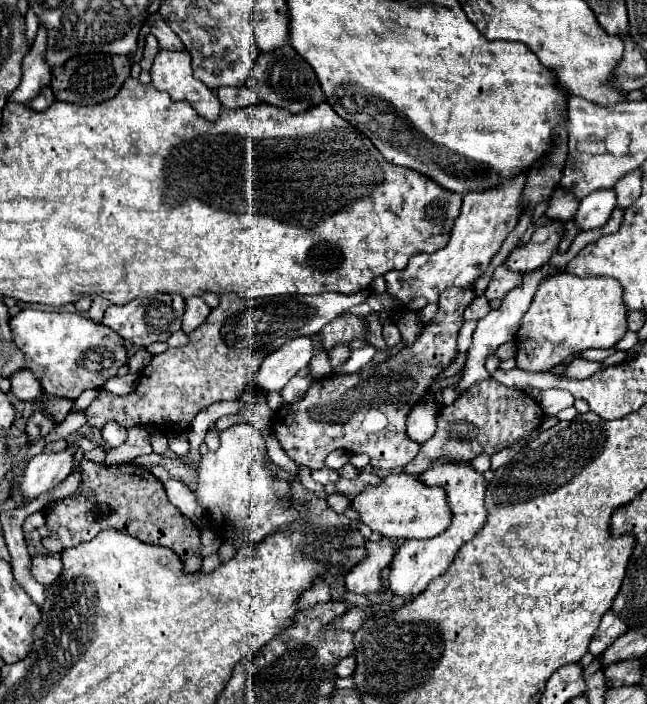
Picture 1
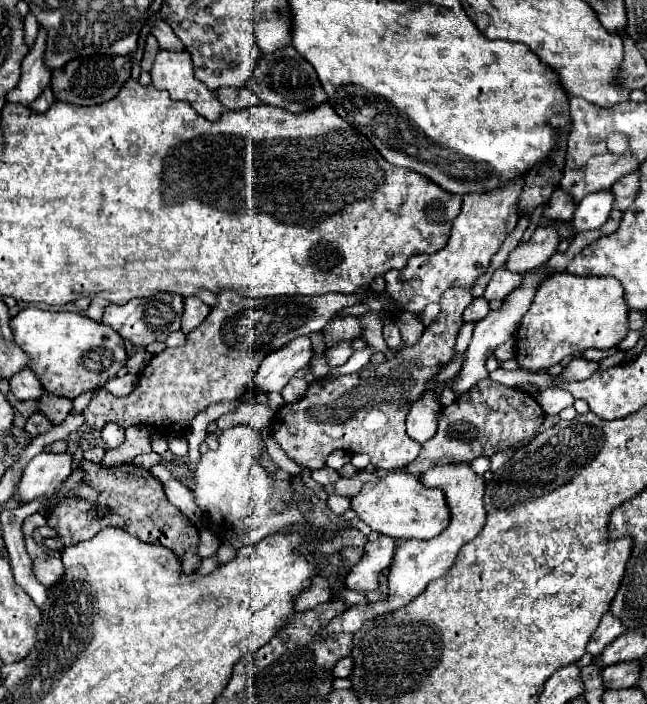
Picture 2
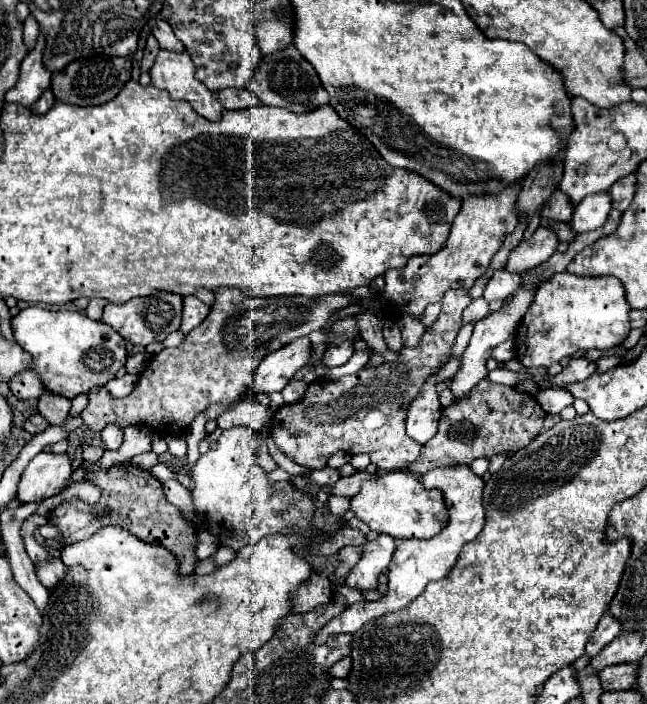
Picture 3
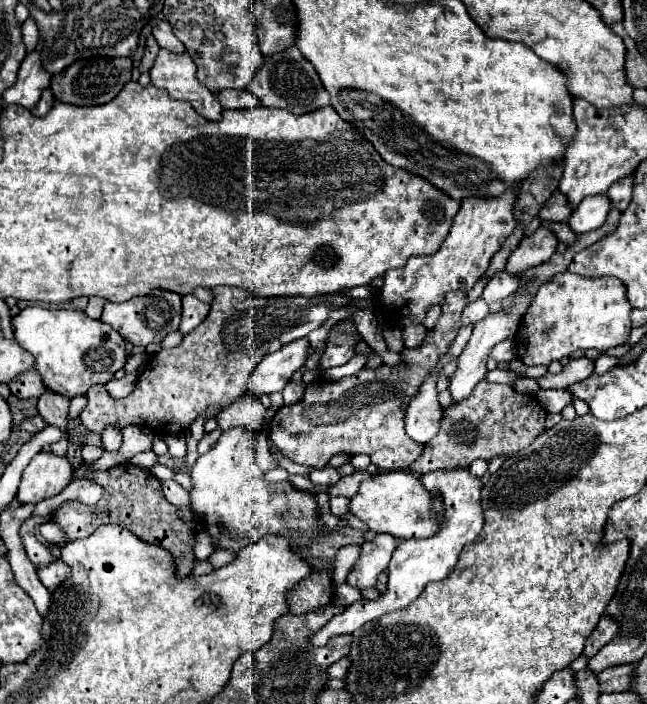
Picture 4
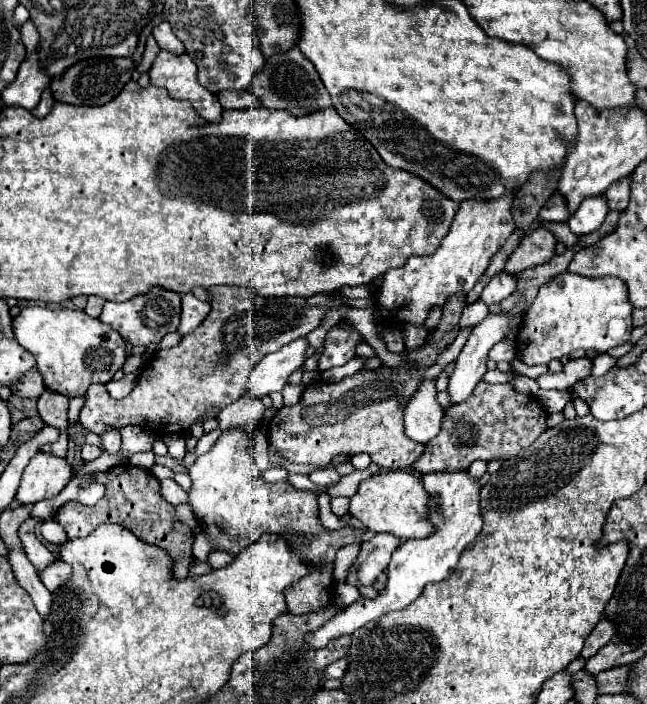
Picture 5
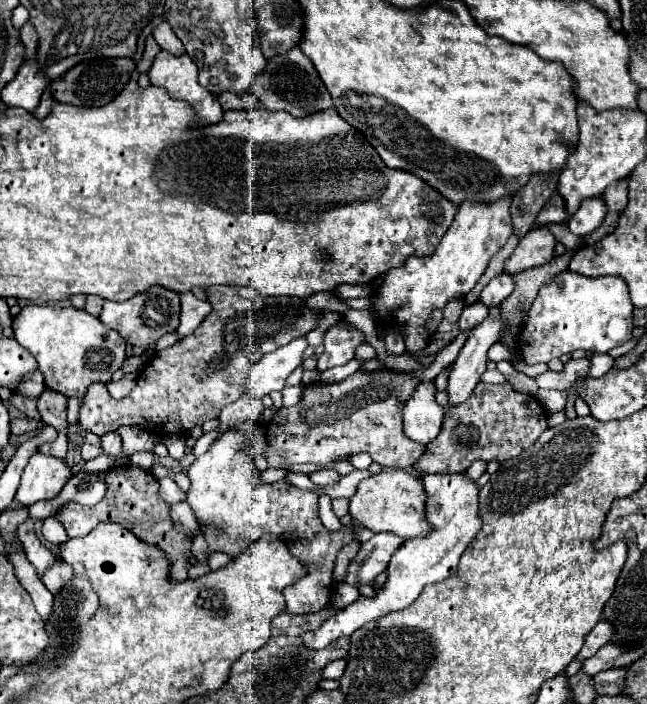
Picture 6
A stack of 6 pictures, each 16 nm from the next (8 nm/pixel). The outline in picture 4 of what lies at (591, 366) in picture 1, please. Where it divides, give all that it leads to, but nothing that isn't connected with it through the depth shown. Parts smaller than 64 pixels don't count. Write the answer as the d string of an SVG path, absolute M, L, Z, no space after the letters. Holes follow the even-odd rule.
M588 358L568 360L560 374L546 374L540 378L540 388L568 388L574 382L586 380L594 372L594 362Z

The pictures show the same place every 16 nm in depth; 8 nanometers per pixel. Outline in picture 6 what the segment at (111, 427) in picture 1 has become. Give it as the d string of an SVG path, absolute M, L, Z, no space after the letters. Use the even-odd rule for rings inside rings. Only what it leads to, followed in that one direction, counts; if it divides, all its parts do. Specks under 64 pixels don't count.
M116 430L106 432L106 434L102 436L102 450L104 450L106 454L118 458L118 460L116 460L116 466L128 464L128 460L122 458L122 440L120 440L120 434L118 434Z

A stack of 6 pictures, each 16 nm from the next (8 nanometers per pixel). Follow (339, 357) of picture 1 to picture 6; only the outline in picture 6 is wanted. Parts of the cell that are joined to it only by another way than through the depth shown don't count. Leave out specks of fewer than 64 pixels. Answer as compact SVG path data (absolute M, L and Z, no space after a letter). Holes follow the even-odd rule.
M338 322L326 332L324 338L324 352L318 360L318 372L324 372L334 366L342 366L354 358L354 350L364 344L366 338L348 322Z

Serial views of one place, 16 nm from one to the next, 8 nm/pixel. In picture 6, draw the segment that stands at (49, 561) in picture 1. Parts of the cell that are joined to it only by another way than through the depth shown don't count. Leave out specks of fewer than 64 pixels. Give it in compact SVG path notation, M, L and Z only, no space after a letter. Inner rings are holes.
M56 560L40 578L44 582L44 586L56 594L66 582L72 580L72 566L70 564L64 564L62 560Z

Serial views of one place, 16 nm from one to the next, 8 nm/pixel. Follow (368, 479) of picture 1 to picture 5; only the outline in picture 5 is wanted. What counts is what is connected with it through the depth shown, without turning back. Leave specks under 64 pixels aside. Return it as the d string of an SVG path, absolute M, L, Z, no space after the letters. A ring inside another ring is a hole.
M354 470L352 474L342 476L340 482L336 482L334 486L326 488L326 492L328 492L330 496L346 496L346 498L352 498L352 496L358 492L358 484L360 484L364 478L370 478L370 472L368 472L368 470Z

